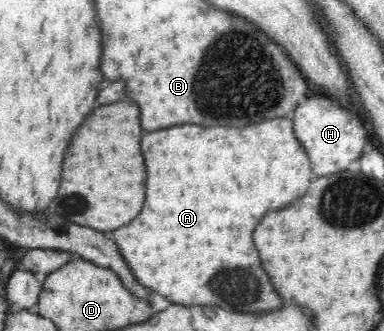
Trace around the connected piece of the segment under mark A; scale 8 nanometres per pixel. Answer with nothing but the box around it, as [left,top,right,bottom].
[113,118,311,314]

